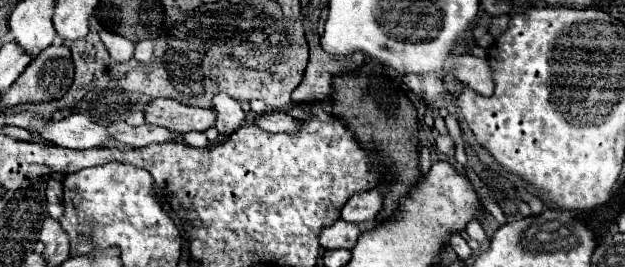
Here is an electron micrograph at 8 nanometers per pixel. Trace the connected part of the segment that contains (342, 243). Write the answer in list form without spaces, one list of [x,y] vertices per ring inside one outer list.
[[[338,219],[334,225],[322,229],[320,243],[326,249],[352,249],[362,233],[362,227],[356,223],[348,223],[344,219]]]

